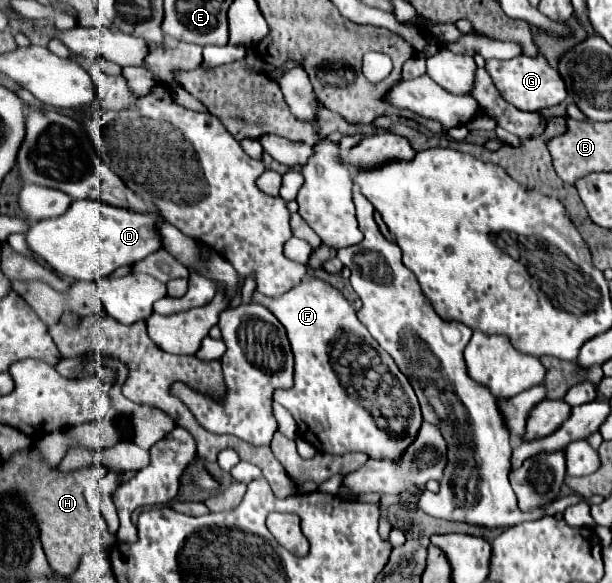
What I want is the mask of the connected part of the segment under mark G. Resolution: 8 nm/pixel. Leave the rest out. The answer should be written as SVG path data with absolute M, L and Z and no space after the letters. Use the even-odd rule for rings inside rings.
M521 55L521 57L509 59L509 61L487 59L485 71L493 79L493 85L497 87L501 97L521 111L531 111L531 113L541 111L545 107L561 103L567 97L567 89L565 89L565 83L563 83L559 71L555 67L551 67L543 55L535 55L535 57Z

